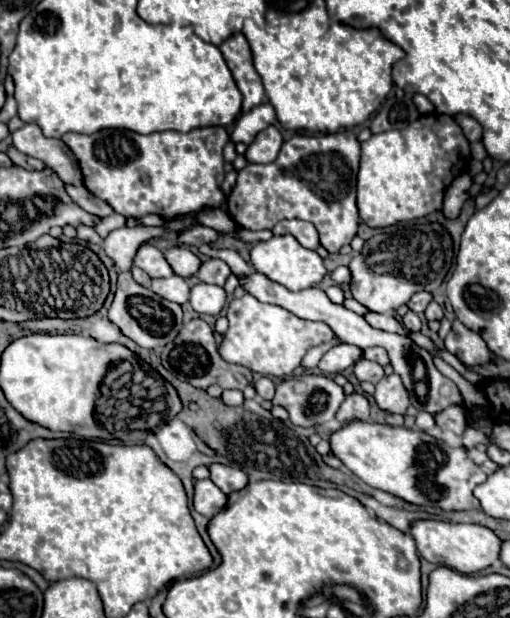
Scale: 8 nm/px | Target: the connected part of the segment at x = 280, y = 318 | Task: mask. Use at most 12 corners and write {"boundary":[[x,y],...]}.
{"boundary":[[252,294],[234,298],[218,346],[226,362],[290,376],[334,338]]}

